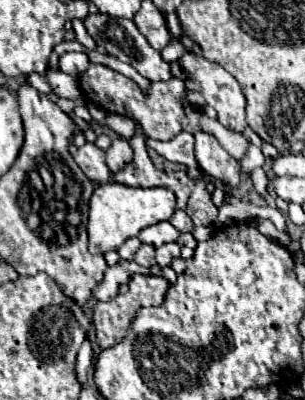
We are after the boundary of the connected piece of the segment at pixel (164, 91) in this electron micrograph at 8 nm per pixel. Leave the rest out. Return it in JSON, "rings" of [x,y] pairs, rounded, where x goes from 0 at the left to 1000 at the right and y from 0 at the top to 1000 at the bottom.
{"rings":[[[295,163],[289,178],[275,188],[262,188],[262,218],[269,218],[269,238],[282,243],[282,253],[315,258],[328,273],[341,273],[348,283],[387,283],[407,288],[433,303],[452,303],[466,328],[479,333],[479,343],[492,348],[518,348],[518,353],[557,353],[564,343],[577,343],[590,328],[616,328],[616,333],[689,333],[702,338],[728,368],[741,368],[741,378],[767,393],[787,398],[807,373],[813,373],[813,348],[787,333],[761,333],[754,323],[741,323],[721,303],[689,298],[669,278],[636,278],[623,273],[623,258],[603,248],[610,238],[610,218],[597,198],[557,198],[538,208],[498,208],[492,223],[472,233],[459,223],[452,208],[439,208],[433,198],[407,193],[400,183],[367,178],[361,168],[341,163]]]}

